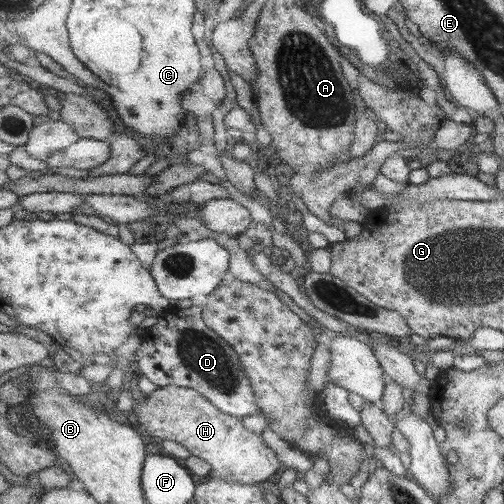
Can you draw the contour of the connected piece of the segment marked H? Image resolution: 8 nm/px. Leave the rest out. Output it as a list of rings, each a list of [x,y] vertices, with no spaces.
[[[169,385],[158,387],[157,390],[148,394],[141,400],[134,400],[134,411],[138,415],[140,424],[150,436],[158,436],[163,440],[179,442],[197,456],[210,464],[208,477],[222,478],[223,480],[236,480],[243,484],[256,484],[265,482],[271,476],[280,473],[283,469],[281,462],[277,460],[275,452],[263,441],[261,434],[253,433],[241,423],[241,418],[221,412],[208,398],[192,388]]]

